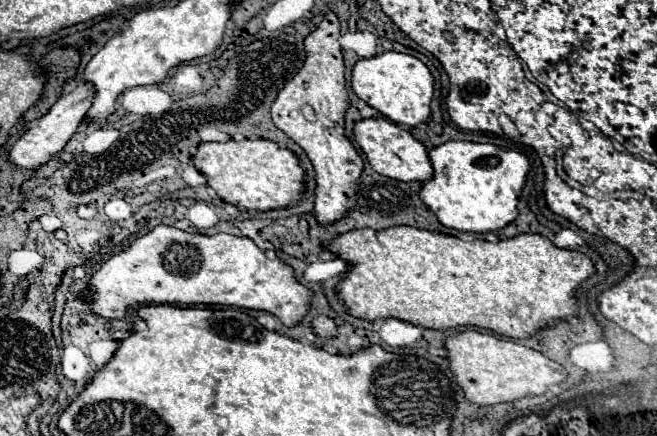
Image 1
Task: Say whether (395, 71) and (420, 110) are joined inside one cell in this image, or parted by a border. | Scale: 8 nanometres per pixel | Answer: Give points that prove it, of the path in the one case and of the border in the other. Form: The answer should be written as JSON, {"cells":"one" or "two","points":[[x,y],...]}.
{"cells":"one","points":[[412,90],[419,110]]}

